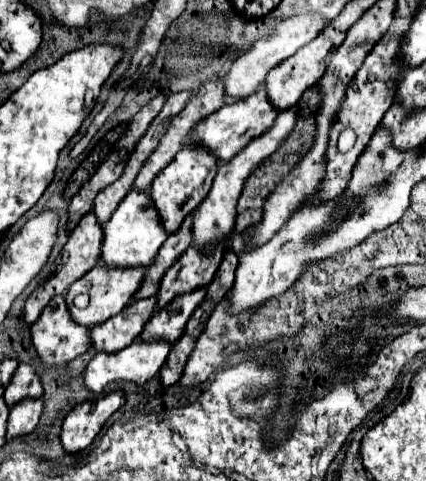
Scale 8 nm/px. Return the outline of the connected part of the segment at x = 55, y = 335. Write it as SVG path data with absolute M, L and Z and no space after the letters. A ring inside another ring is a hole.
M63 295L51 299L29 329L37 355L45 365L63 365L87 351L89 329L71 321Z

